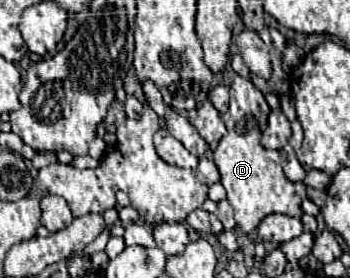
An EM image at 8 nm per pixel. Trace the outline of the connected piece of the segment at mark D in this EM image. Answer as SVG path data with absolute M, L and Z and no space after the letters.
M237 75L231 85L229 111L223 115L227 135L215 149L215 165L219 167L221 183L227 189L227 201L235 209L235 221L245 233L253 231L259 221L271 213L301 217L301 203L307 198L303 182L292 183L285 177L279 163L279 151L269 151L261 145L261 131L251 115L255 111L269 111L269 105L265 103L263 93L249 79Z

